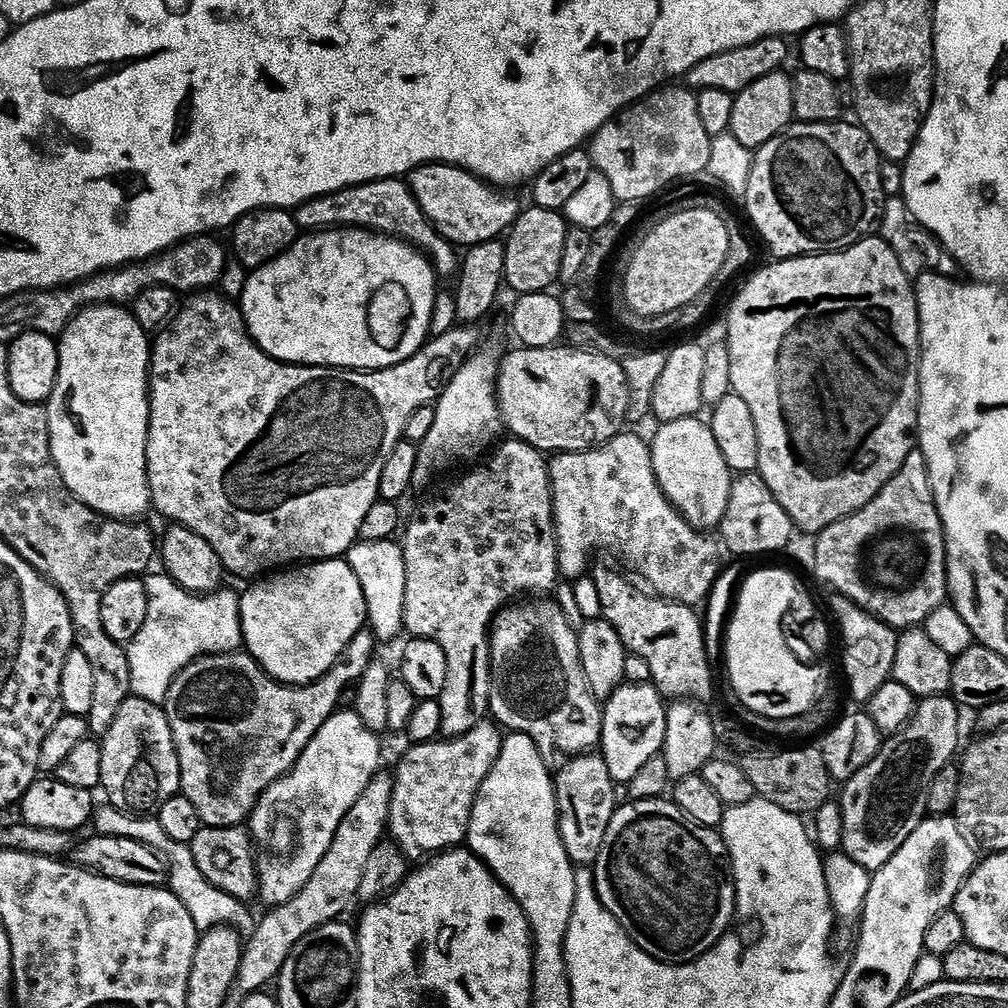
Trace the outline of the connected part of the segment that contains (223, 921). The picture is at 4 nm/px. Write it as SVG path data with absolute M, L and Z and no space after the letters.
M107 802L101 804L101 808L99 805L94 812L95 831L101 836L121 836L130 838L134 842L142 842L148 848L153 848L155 852L160 853L166 861L167 887L171 888L175 896L179 898L182 906L186 906L190 918L194 918L197 932L203 934L212 928L225 926L244 930L244 927L247 929L253 923L252 916L248 913L249 905L245 901L234 898L228 892L218 890L218 886L211 884L202 874L202 870L198 870L191 847L174 842L174 838L170 838L166 835L166 830L162 830L159 819L148 814L122 812Z

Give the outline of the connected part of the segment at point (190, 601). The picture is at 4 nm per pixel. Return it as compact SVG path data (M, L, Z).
M167 574L159 575L149 575L144 580L144 588L148 591L146 620L126 651L131 695L137 700L163 705L164 695L183 668L202 656L237 651L243 645L244 635L240 629L240 596L237 593L225 590L207 594L188 592Z

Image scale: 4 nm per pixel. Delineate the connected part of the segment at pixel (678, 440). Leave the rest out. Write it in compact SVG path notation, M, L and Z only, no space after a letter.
M697 418L682 420L666 420L659 425L656 437L650 440L650 455L652 469L656 481L664 491L668 503L697 530L704 528L715 529L724 517L724 507L728 501L728 492L724 488L724 471L729 468L726 458L722 458L722 450L718 450L718 442L714 442L714 434L707 423L704 424Z

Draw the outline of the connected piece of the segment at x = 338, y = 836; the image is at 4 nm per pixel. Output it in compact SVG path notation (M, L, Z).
M377 774L360 792L360 796L348 811L339 817L335 825L333 842L325 857L318 864L313 877L306 882L300 893L290 898L284 905L265 911L265 916L251 929L252 937L247 937L244 953L240 959L240 969L236 975L235 991L240 994L258 992L269 987L268 983L279 977L284 963L290 959L292 948L306 934L323 924L339 921L348 906L348 899L360 891L364 877L365 858L386 834L388 811L392 801L391 775Z

